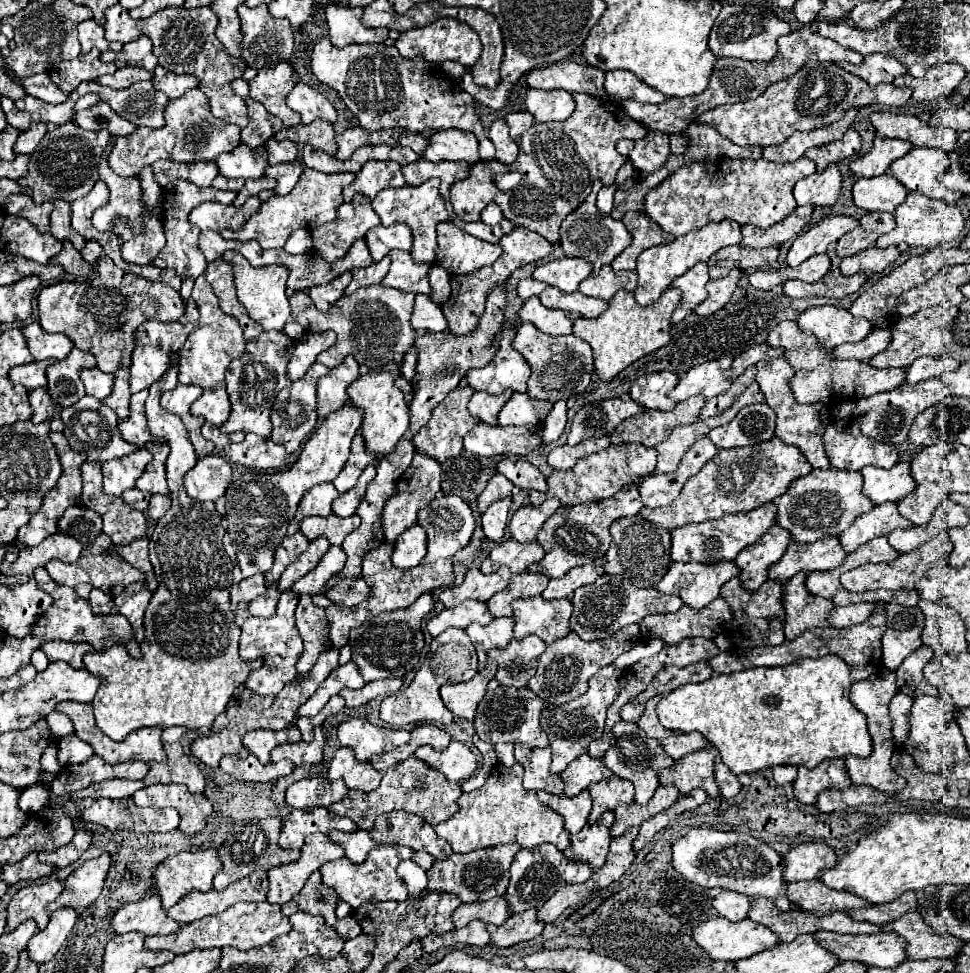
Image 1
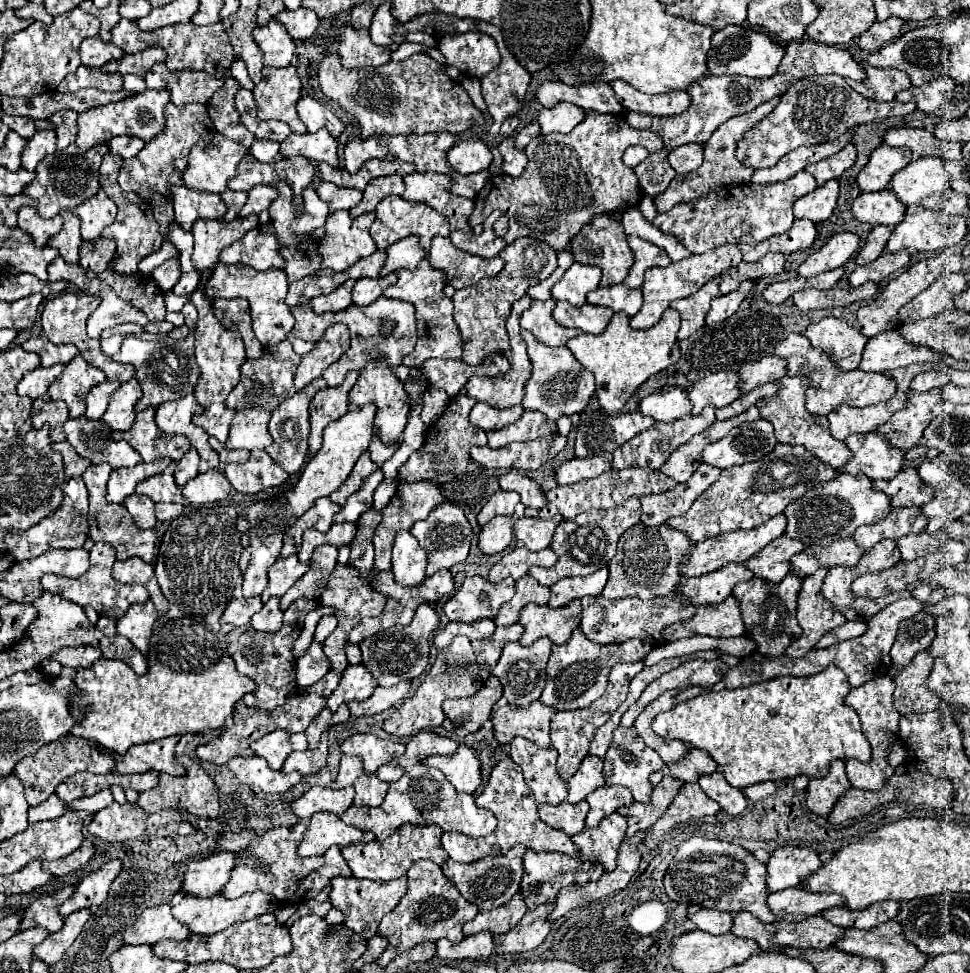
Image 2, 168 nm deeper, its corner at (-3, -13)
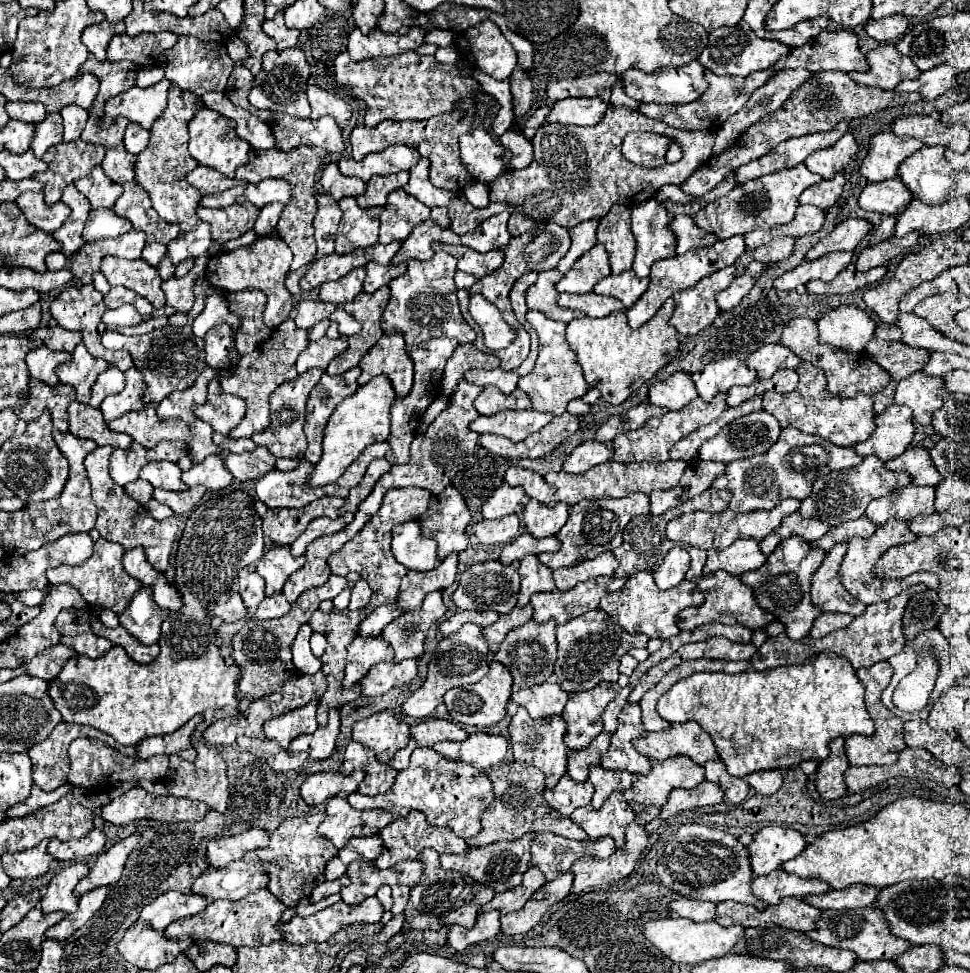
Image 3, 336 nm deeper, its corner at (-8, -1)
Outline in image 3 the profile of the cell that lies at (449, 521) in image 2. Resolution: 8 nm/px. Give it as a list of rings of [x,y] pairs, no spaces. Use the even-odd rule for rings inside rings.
[[[450,485],[430,499],[430,507],[420,515],[418,523],[422,535],[432,537],[438,543],[438,559],[444,561],[450,553],[460,553],[468,547],[466,527],[470,519],[466,501]]]

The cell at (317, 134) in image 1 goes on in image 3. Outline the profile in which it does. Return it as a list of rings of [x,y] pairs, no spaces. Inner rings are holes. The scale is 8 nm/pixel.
[[[278,115],[274,123],[270,123],[278,149],[290,151],[300,145],[312,145],[312,147],[322,147],[328,153],[342,153],[344,151],[344,141],[340,127],[332,117],[322,117],[318,121],[312,119],[298,119],[292,115]]]

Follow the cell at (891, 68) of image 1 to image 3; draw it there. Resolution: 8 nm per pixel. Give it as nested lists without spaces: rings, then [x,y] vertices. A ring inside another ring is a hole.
[[[880,45],[878,49],[866,55],[870,71],[866,73],[850,73],[850,77],[860,85],[880,87],[880,89],[894,89],[900,81],[918,79],[920,71],[912,63],[910,57],[896,51],[894,45]]]

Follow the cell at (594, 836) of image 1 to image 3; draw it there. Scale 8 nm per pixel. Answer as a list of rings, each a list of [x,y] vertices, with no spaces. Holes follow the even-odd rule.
[[[614,791],[598,811],[592,809],[592,805],[586,805],[570,815],[570,819],[588,833],[590,841],[612,837],[616,841],[616,849],[624,847],[624,831],[634,817],[634,809],[626,803],[620,791]]]

